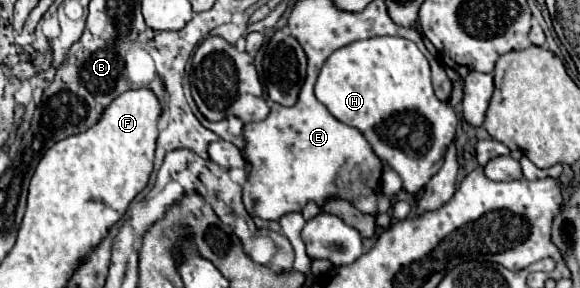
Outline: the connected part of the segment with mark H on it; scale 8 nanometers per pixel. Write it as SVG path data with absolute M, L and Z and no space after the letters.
M371 37L337 49L317 77L315 97L341 123L363 133L373 153L399 173L411 195L439 171L459 123L455 115L453 127L453 107L433 93L425 55L403 37Z

